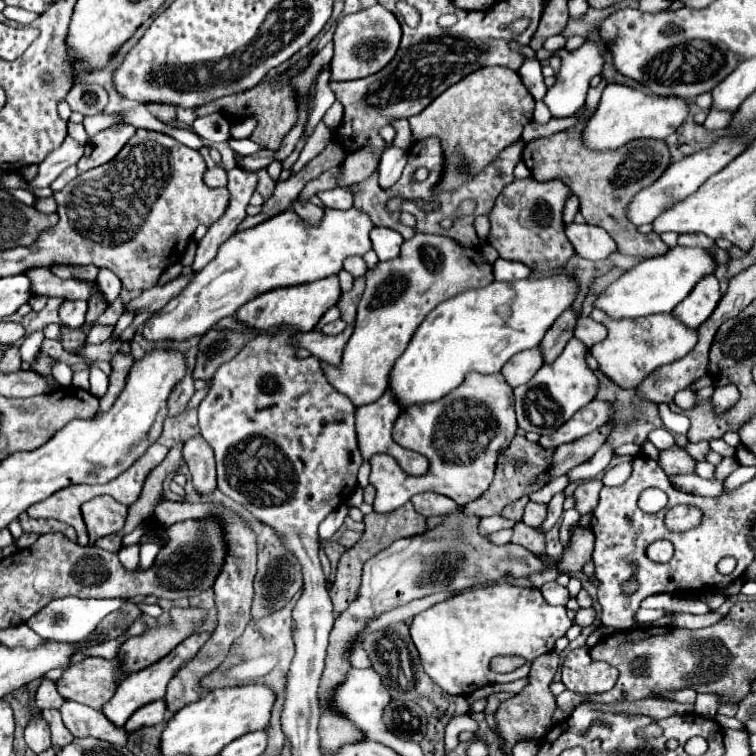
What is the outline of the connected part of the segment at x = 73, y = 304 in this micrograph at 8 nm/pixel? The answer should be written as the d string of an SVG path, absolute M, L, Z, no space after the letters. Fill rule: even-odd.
M66 299L60 305L60 321L62 321L62 325L68 325L72 329L82 327L84 315L86 315L86 301L70 301L70 299Z

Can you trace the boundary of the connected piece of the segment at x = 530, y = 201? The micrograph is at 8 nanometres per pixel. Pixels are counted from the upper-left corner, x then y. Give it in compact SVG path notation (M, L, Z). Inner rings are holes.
M528 177L512 181L504 187L494 209L490 211L492 229L488 235L488 243L498 249L500 257L504 259L522 261L538 273L554 273L556 269L564 267L564 263L574 255L572 245L566 241L562 221L564 203L570 195L570 189L556 179L536 181Z

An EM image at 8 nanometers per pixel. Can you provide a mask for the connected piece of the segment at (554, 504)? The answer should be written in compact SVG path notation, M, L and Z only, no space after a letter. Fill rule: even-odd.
M556 493L556 495L552 497L552 501L548 503L548 517L546 517L546 525L542 525L542 529L538 529L540 533L546 533L546 531L548 531L548 529L558 521L558 517L564 513L564 509L562 509L564 499L566 499L564 493Z

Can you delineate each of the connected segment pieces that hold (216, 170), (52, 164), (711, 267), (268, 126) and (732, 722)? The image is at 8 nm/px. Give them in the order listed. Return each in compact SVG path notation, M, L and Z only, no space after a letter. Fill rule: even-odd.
M212 167L206 171L204 181L208 187L226 187L226 171L220 167Z
M66 135L62 145L58 149L54 149L52 153L48 153L48 157L40 163L38 177L30 185L32 187L48 187L66 167L76 165L82 155L84 155L84 145L78 143L76 139L72 139L70 135Z
M680 247L668 249L668 253L650 257L636 267L628 269L618 281L614 281L598 299L596 307L608 313L614 319L644 317L652 313L670 313L694 287L700 279L716 271L716 259L710 249Z
M302 57L298 59L290 73L282 73L274 77L268 77L266 81L260 81L256 87L252 89L246 89L246 91L240 91L240 93L232 93L228 97L220 97L220 99L214 99L210 101L208 105L202 105L196 109L196 117L202 117L202 115L210 115L210 113L222 113L230 119L230 123L238 123L238 121L244 121L248 117L254 117L256 119L256 129L252 131L250 139L254 143L260 143L264 149L270 149L270 151L276 151L284 137L290 133L290 129L296 125L298 121L298 113L300 113L300 101L298 101L298 93L292 89L292 79L302 73L306 67L310 65L310 57Z
M716 715L716 721L724 727L724 729L738 729L738 731L744 731L744 723L738 721L736 717L726 717L726 715Z

